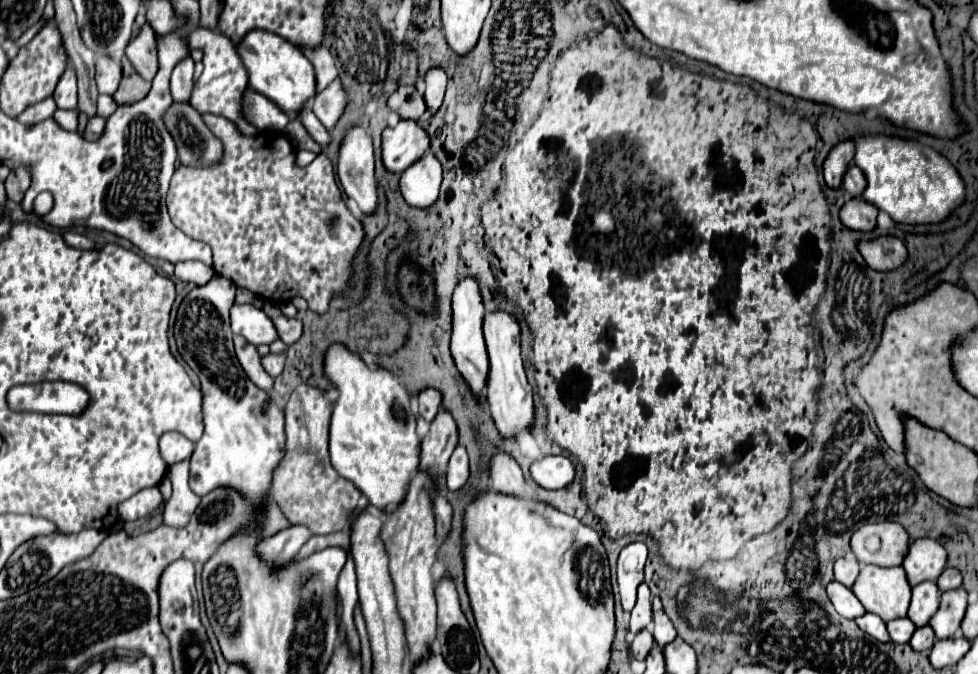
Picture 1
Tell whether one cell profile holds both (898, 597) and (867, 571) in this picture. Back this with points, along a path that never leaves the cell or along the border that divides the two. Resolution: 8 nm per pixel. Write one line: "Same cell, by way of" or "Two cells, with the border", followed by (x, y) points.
Same cell, by way of (869, 579)

